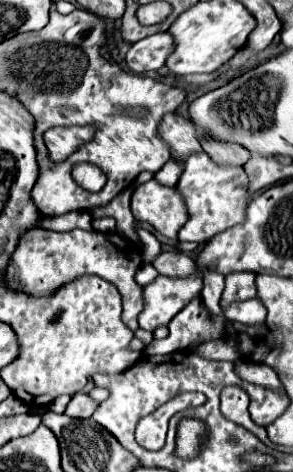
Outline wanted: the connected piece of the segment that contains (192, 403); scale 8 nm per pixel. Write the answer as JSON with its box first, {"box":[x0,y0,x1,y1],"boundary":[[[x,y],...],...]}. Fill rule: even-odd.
{"box":[137,392,205,450],"boundary":[[[189,392],[183,396],[177,396],[169,402],[165,402],[163,406],[159,406],[153,414],[145,416],[139,426],[137,426],[137,442],[147,448],[147,450],[161,450],[165,446],[165,436],[167,436],[167,426],[169,420],[177,414],[183,412],[187,408],[195,408],[205,404],[205,394],[199,392]]]}

